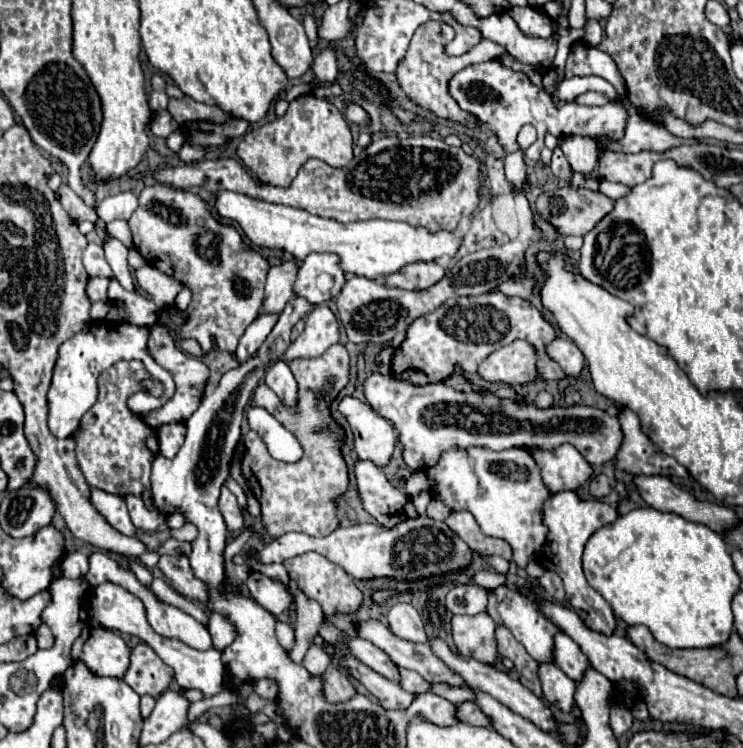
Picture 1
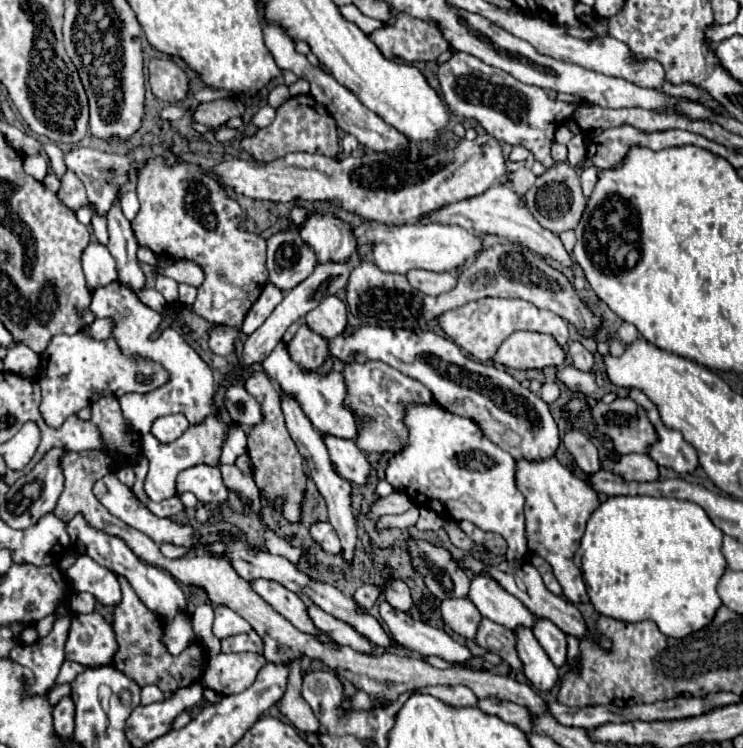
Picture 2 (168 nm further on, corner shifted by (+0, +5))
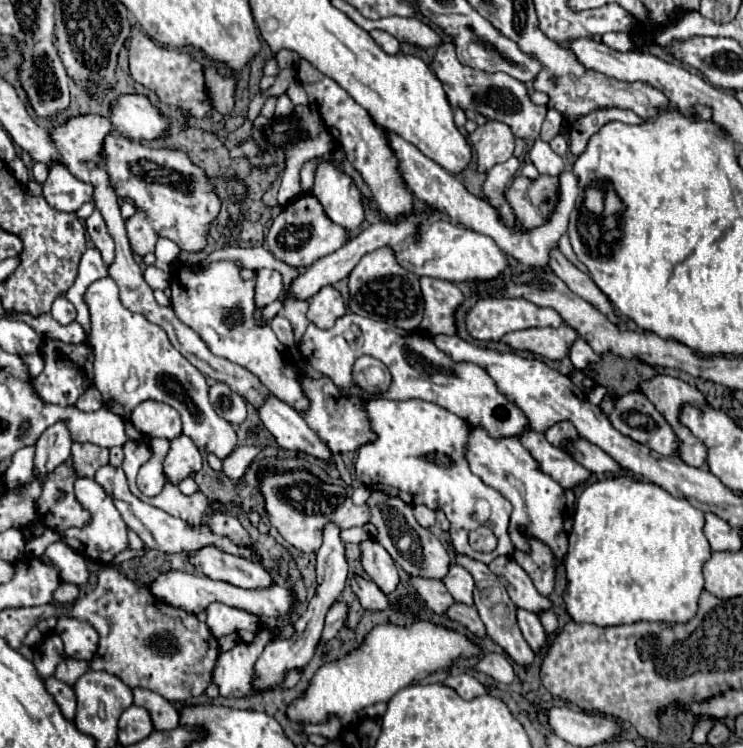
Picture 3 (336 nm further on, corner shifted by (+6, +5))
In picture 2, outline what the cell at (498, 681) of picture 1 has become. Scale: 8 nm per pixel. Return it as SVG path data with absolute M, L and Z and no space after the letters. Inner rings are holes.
M388 603L380 605L380 615L400 645L418 651L420 655L436 655L458 667L470 667L474 655L464 645L454 641L446 631L430 627L422 621L414 621L408 613L396 611Z

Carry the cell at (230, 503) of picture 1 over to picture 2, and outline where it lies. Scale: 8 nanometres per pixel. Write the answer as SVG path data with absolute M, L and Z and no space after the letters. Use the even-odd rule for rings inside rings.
M196 465L178 475L178 493L192 491L198 501L206 505L224 505L230 489L224 485L220 469L208 465Z

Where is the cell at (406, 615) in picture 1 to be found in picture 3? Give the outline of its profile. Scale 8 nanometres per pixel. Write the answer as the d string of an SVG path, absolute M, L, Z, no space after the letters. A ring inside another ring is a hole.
M366 539L358 543L360 547L360 563L364 571L370 575L370 579L384 591L390 593L398 585L398 571L394 565L394 559L390 553L376 541L376 539Z

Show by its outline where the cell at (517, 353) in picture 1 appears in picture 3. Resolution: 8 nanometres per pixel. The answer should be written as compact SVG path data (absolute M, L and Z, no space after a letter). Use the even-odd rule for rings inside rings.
M562 323L558 329L532 327L524 331L514 331L514 333L504 335L502 341L518 351L532 351L546 359L562 359L568 355L576 337L578 333L570 325Z

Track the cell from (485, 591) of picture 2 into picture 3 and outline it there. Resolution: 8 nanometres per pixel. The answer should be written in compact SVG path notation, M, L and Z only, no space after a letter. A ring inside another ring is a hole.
M450 563L450 569L444 577L444 585L448 589L448 593L454 597L454 601L472 605L472 591L474 591L474 579L470 577L470 573L466 573L466 569L462 569L456 563Z

